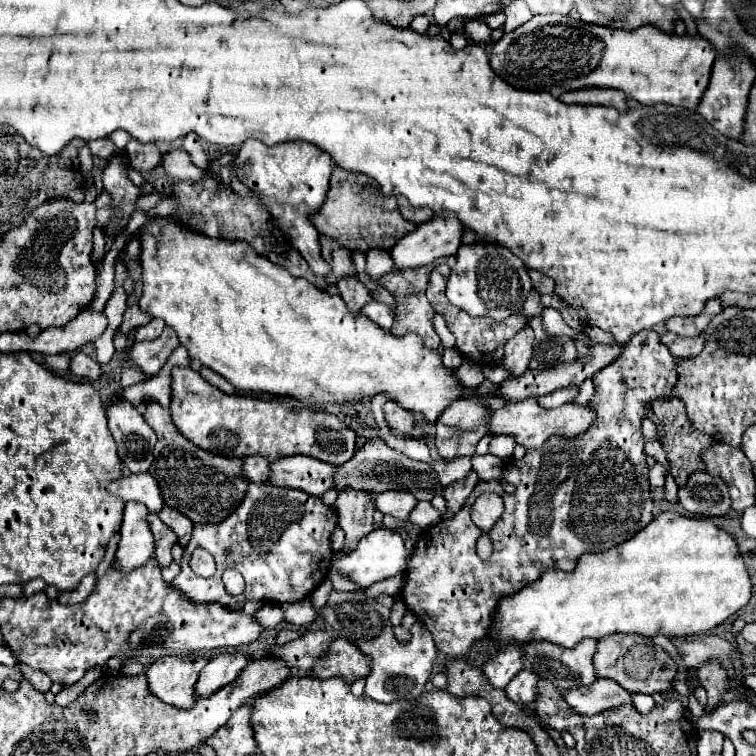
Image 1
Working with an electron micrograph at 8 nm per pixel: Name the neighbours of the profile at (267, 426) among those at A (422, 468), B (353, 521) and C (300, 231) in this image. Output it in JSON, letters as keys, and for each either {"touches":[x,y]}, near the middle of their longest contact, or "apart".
{"A":{"touches":[349,458]},"B":"apart","C":"apart"}

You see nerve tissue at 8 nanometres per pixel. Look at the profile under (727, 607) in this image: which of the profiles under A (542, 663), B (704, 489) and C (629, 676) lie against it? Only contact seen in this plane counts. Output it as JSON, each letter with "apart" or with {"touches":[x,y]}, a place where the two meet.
{"A":{"touches":[559,644]},"B":{"touches":[700,518]},"C":{"touches":[624,633]}}

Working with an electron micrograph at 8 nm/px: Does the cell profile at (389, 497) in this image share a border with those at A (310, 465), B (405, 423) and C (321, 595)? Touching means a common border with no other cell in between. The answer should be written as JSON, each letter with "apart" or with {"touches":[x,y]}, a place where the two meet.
{"A":"apart","B":"apart","C":"apart"}

